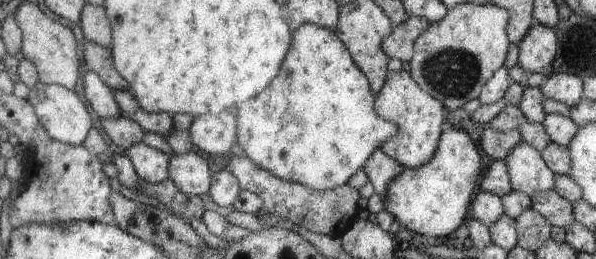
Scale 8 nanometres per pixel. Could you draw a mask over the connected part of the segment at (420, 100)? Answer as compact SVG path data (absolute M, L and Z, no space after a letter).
M391 71L386 84L378 92L375 108L380 117L398 125L399 132L382 144L381 150L400 165L417 168L433 160L441 140L441 126L445 122L445 107L438 98L431 96L417 84L409 71Z

